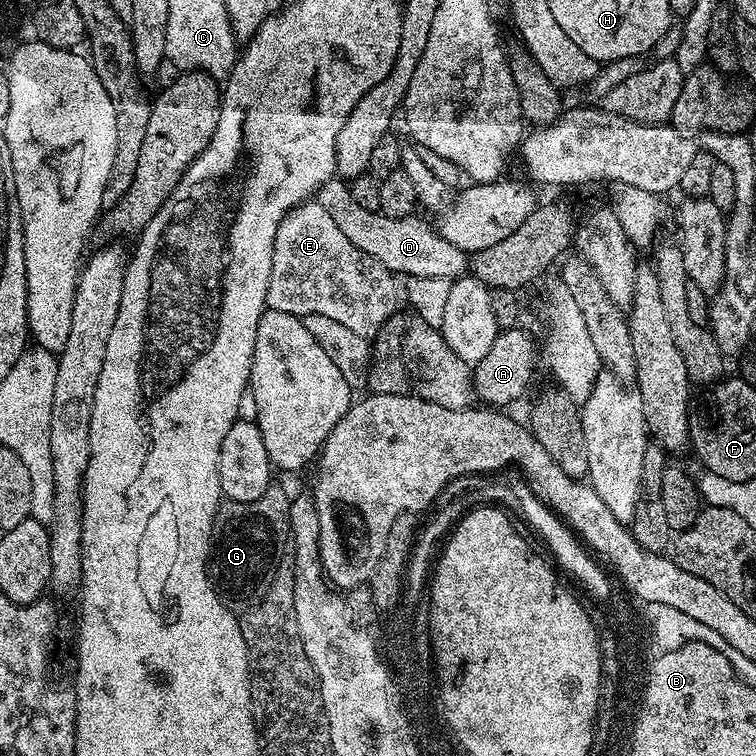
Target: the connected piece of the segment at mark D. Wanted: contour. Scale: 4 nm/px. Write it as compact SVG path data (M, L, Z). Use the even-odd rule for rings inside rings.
M343 179L327 180L316 191L314 203L322 206L322 210L326 210L326 214L330 214L330 218L337 224L338 230L342 230L342 234L346 234L346 238L350 238L350 242L354 242L354 246L358 246L358 250L370 254L370 258L382 262L382 266L386 266L391 272L399 274L401 277L459 278L465 275L466 269L469 267L470 260L466 253L458 246L454 246L454 242L446 242L444 235L433 225L431 228L426 221L419 220L419 215L413 214L406 218L390 218L382 215L378 210L362 206L353 198L351 187Z

